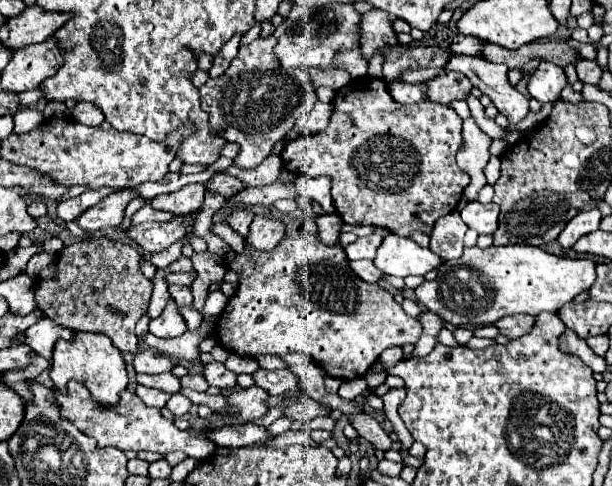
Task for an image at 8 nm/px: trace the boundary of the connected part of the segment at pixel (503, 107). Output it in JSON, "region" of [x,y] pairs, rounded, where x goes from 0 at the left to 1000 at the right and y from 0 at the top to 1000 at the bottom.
{"region":[[[737,113],[727,142],[757,150],[789,195],[799,195],[806,216],[832,245],[832,265],[842,265],[864,237],[864,204],[828,167],[828,134],[789,126],[773,113]]]}

